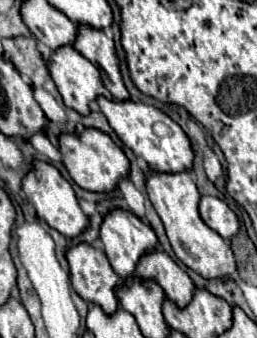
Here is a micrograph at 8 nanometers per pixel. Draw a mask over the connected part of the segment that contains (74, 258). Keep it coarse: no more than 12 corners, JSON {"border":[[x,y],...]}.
{"border":[[89,244],[67,250],[73,290],[105,314],[123,280]]}

